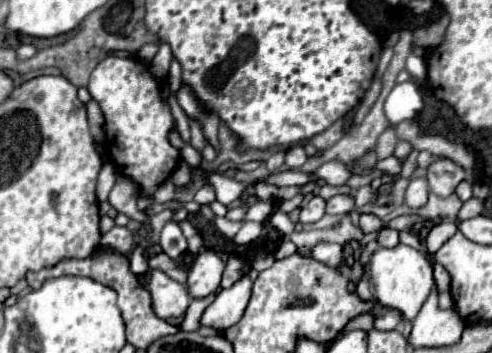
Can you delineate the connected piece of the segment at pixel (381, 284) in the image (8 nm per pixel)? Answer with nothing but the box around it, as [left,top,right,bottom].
[370,243,434,321]

